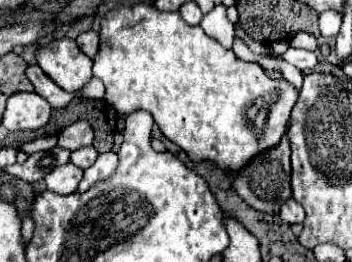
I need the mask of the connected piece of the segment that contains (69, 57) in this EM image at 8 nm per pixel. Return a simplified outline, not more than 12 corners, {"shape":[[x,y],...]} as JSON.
{"shape":[[76,39],[38,47],[36,63],[68,93],[92,77]]}

